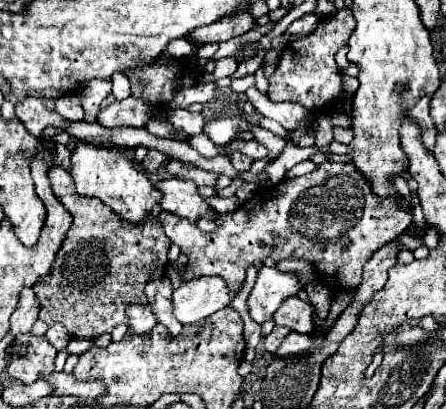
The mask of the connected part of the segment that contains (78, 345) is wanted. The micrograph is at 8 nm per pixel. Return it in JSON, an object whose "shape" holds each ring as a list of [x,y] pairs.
{"shape":[[[73,338],[69,344],[67,344],[67,352],[69,354],[75,354],[75,356],[79,356],[79,354],[83,354],[83,352],[87,352],[89,348],[93,346],[93,340],[83,340],[83,338]]]}

